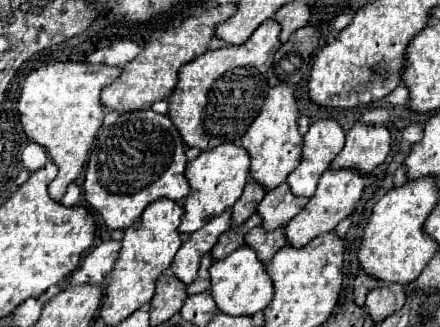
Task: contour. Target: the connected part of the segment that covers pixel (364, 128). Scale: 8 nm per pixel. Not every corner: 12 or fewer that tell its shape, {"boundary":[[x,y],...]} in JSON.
{"boundary":[[355,123],[329,169],[363,175],[385,161],[385,125]]}

